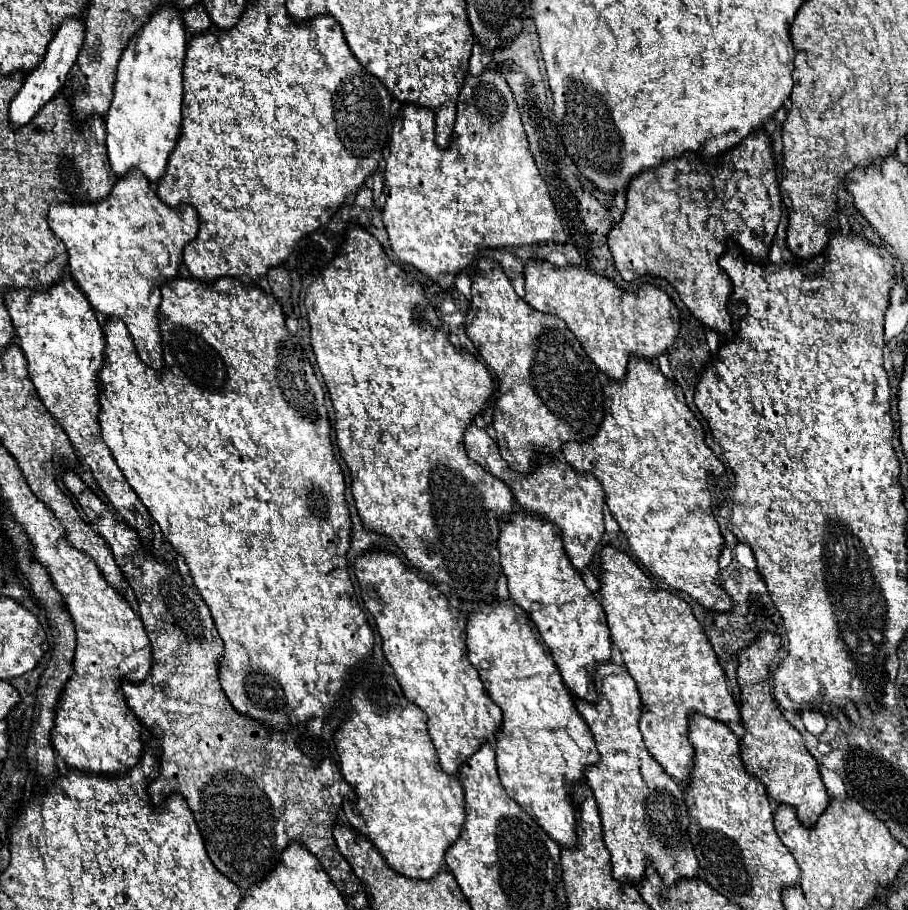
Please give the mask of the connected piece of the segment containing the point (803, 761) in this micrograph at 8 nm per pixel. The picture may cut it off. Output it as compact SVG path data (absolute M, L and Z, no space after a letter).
M761 630L751 646L737 654L737 684L741 688L741 724L745 736L741 738L741 756L749 774L757 776L767 792L779 804L791 804L797 810L799 820L805 826L813 826L829 804L829 794L821 782L817 760L809 754L801 734L783 718L771 686L769 686L769 662L777 656L781 638L775 632Z

